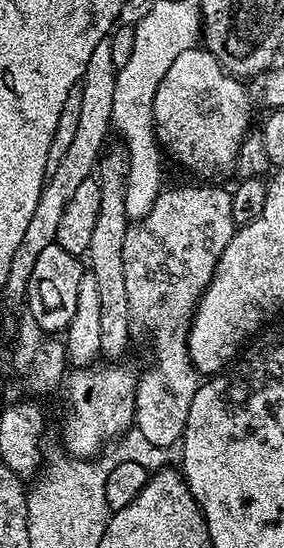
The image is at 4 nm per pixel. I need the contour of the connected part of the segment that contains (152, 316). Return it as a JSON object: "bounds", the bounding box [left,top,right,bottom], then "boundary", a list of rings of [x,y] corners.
{"bounds":[123,188,237,450],"boundary":[[[171,188],[160,191],[149,214],[136,220],[125,234],[123,266],[125,272],[125,295],[129,298],[129,318],[136,333],[147,336],[151,343],[151,365],[138,373],[135,381],[134,427],[145,434],[145,442],[155,450],[171,450],[183,438],[185,422],[189,418],[189,406],[193,394],[201,383],[200,373],[191,362],[187,339],[191,323],[203,292],[209,286],[217,270],[217,262],[229,246],[237,225],[233,222],[233,206],[230,191],[223,188]]]}

